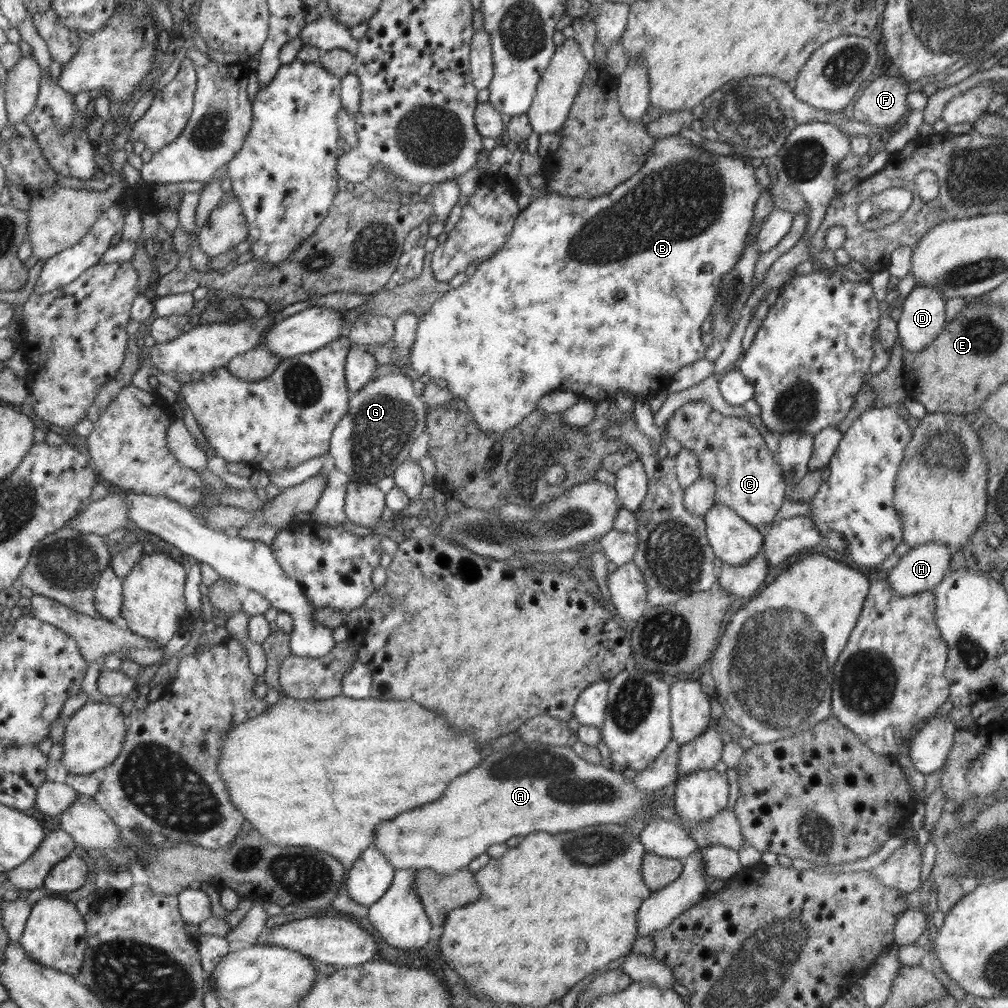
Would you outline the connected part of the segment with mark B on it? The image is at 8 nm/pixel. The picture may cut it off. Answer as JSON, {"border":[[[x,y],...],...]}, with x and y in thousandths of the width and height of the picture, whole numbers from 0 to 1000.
{"border":[[[675,133],[663,134],[654,138],[650,138],[649,147],[643,155],[643,159],[639,161],[637,167],[628,173],[623,179],[620,179],[616,184],[607,188],[605,192],[601,194],[592,194],[591,196],[582,197],[580,194],[575,195],[563,195],[556,191],[536,191],[534,195],[528,196],[525,204],[515,210],[512,215],[506,236],[502,239],[502,242],[488,253],[484,258],[476,260],[472,265],[472,270],[468,274],[464,274],[464,279],[453,285],[452,287],[446,286],[445,291],[440,292],[429,306],[417,314],[416,322],[414,323],[413,335],[411,341],[406,347],[406,360],[410,367],[411,372],[421,375],[422,377],[431,378],[438,375],[442,377],[443,384],[448,392],[456,395],[460,403],[467,409],[472,421],[475,423],[475,427],[480,429],[491,429],[492,431],[500,430],[502,427],[506,427],[513,421],[516,421],[530,406],[533,405],[534,398],[541,391],[559,391],[573,393],[574,395],[581,395],[592,399],[594,397],[602,397],[613,388],[621,388],[625,390],[629,397],[643,398],[648,393],[651,393],[655,388],[662,388],[662,381],[667,377],[667,373],[671,371],[671,368],[676,363],[687,361],[691,357],[699,355],[698,339],[696,339],[696,331],[694,323],[701,313],[704,313],[706,310],[706,304],[708,304],[710,297],[710,291],[714,287],[714,281],[716,275],[722,272],[722,269],[726,268],[730,261],[734,258],[734,255],[739,249],[739,240],[741,240],[741,232],[745,226],[747,226],[747,212],[754,193],[757,189],[756,186],[750,179],[748,174],[748,167],[744,162],[744,157],[737,156],[728,157],[728,155],[715,155],[714,153],[706,153],[701,150],[697,145],[689,144],[687,140],[684,140],[680,136],[676,136]]]}

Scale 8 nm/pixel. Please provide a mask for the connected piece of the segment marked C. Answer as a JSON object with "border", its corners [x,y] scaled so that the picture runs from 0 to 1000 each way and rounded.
{"border":[[[695,397],[673,404],[662,419],[662,429],[664,433],[673,437],[677,443],[690,449],[694,473],[704,473],[709,478],[710,500],[722,502],[752,526],[756,526],[762,520],[768,520],[769,512],[778,495],[781,495],[782,484],[774,459],[760,442],[754,428],[746,420],[732,414],[718,413],[703,403],[702,399]]]}

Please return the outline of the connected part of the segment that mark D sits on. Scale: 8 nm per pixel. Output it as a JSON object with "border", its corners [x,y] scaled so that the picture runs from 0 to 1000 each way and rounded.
{"border":[[[908,284],[896,300],[890,319],[897,350],[912,350],[936,328],[938,317],[937,294],[927,286]]]}

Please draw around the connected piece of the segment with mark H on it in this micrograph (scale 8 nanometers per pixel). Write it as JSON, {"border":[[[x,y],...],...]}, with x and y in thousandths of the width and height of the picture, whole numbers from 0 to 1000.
{"border":[[[922,538],[904,546],[893,554],[893,558],[878,568],[886,586],[903,591],[922,585],[925,587],[941,567],[944,547],[932,538]]]}

